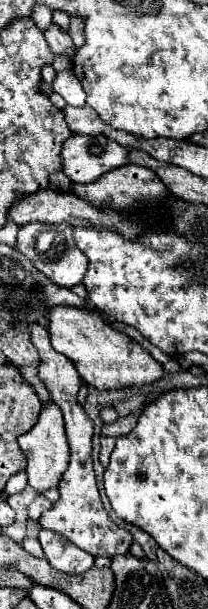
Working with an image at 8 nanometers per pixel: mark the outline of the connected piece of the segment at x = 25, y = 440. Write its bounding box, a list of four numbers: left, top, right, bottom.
[18,404,70,494]

